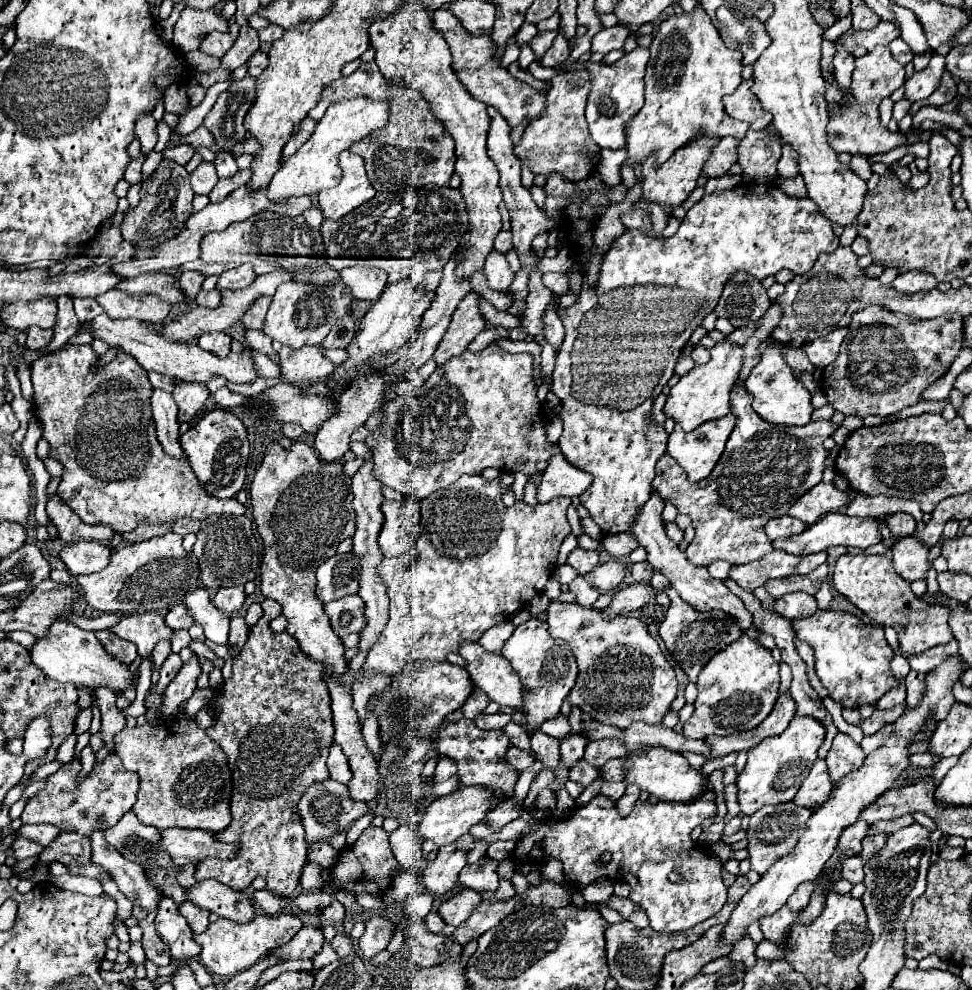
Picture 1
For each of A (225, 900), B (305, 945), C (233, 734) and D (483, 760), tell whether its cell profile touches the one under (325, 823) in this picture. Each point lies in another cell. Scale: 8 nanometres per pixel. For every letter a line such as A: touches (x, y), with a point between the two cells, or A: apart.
A: apart
B: apart
C: touches (299, 810)
D: apart

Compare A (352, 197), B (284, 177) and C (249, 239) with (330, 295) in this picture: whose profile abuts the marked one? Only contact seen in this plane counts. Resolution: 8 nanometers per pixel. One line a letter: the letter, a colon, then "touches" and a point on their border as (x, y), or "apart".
A: apart
B: apart
C: touches (315, 284)

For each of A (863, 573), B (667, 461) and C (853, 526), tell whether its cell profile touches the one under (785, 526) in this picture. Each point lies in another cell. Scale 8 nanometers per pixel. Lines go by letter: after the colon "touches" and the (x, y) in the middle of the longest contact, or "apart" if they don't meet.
A: apart
B: touches (767, 523)
C: touches (792, 536)

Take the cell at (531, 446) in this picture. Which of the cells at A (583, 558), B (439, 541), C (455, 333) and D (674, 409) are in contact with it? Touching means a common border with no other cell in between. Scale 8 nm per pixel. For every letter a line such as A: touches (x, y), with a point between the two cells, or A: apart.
A: apart
B: touches (450, 483)
C: touches (452, 357)
D: apart

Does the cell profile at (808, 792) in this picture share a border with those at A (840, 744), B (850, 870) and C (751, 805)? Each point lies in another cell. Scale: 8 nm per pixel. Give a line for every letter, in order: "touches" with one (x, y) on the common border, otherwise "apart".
A: touches (828, 771)
B: apart
C: touches (804, 777)

